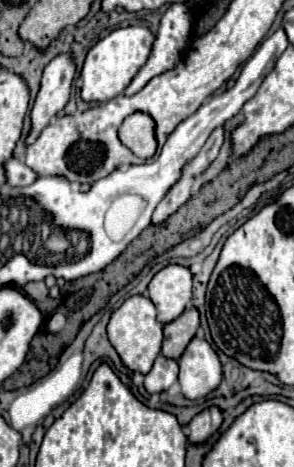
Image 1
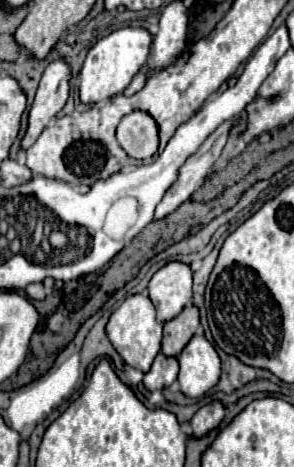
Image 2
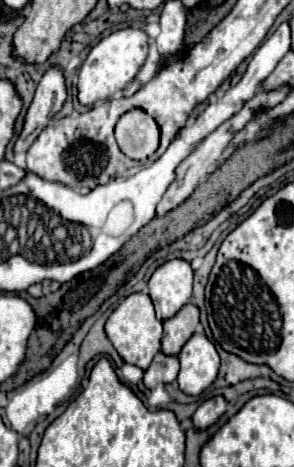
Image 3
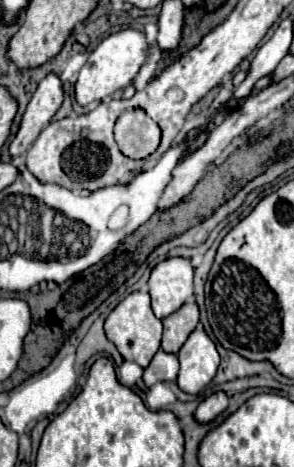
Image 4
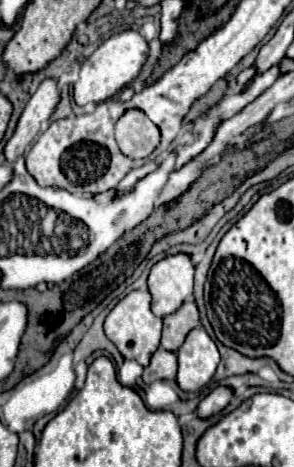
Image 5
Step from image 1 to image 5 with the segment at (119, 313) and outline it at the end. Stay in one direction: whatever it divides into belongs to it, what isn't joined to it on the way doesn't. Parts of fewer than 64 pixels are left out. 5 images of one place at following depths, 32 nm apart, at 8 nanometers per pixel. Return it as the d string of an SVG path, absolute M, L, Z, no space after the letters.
M132 290L126 298L122 298L106 316L104 330L106 336L116 344L124 358L138 360L142 366L150 362L150 356L156 352L162 334L162 318L156 318L150 310L150 292L148 290Z

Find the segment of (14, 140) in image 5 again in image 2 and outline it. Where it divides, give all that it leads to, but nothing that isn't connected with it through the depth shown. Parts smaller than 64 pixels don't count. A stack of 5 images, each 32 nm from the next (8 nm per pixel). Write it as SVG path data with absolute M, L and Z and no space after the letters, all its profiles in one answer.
M62 60L48 64L28 112L28 128L20 140L20 150L28 150L46 124L64 108L68 100L68 80L70 70Z

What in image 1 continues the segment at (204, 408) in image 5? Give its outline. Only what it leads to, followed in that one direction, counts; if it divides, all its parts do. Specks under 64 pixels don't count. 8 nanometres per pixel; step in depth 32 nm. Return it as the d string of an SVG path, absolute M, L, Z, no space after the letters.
M210 406L206 410L202 410L200 414L196 414L190 422L190 442L200 444L204 440L208 440L222 424L222 410L218 406Z

